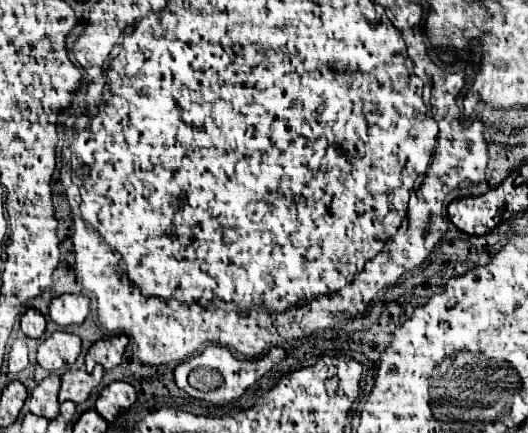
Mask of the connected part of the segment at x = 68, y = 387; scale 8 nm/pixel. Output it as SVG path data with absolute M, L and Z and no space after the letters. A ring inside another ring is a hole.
M100 365L94 367L92 373L86 373L82 369L72 369L72 371L66 371L62 375L62 387L60 387L60 403L62 401L72 401L72 403L84 403L92 389L102 381L102 375L104 375L104 369Z

